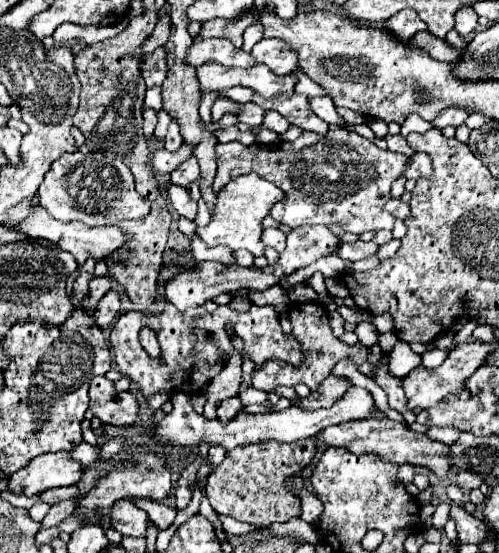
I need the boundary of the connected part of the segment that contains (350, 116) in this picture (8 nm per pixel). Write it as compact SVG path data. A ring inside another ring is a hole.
M337 107L336 110L338 114L345 120L345 122L347 122L347 125L351 128L357 124L363 123L363 121L366 122L367 120L365 115L363 119L363 115L361 113L352 111L348 108Z

